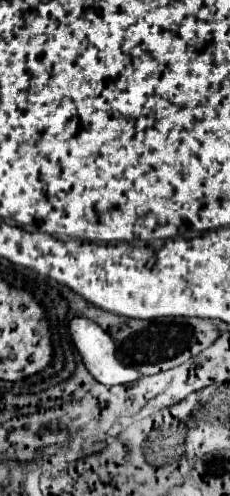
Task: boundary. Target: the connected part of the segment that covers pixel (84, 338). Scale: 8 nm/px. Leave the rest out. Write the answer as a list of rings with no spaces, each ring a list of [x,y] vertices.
[[[76,317],[70,321],[72,341],[82,355],[92,377],[104,385],[132,383],[140,379],[140,373],[122,365],[114,351],[112,337],[86,317]]]

